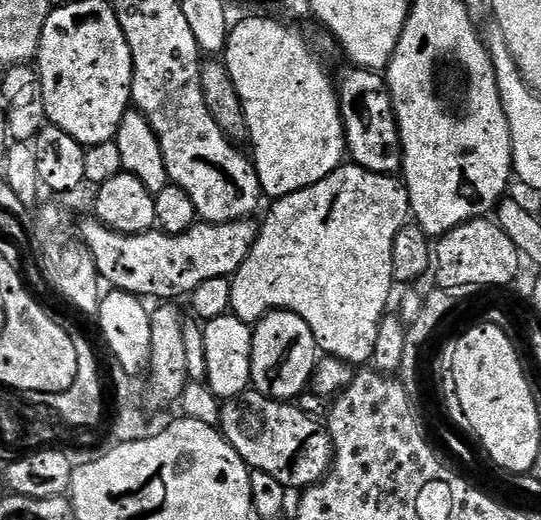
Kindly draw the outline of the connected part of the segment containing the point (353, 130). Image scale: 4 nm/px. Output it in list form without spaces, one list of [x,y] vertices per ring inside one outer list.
[[[349,68],[339,78],[337,87],[341,99],[341,118],[345,121],[348,157],[364,170],[396,175],[402,169],[403,155],[401,133],[397,130],[397,113],[393,111],[393,98],[389,95],[388,81],[380,73]]]

